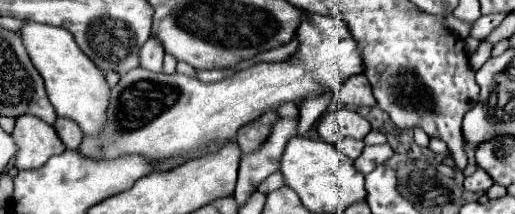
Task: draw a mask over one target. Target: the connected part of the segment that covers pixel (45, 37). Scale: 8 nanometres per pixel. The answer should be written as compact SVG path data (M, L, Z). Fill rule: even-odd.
M24 22L20 28L22 44L46 84L46 94L58 116L68 116L80 124L84 134L96 134L104 126L104 110L108 108L108 84L94 62L78 48L66 28L52 24Z

